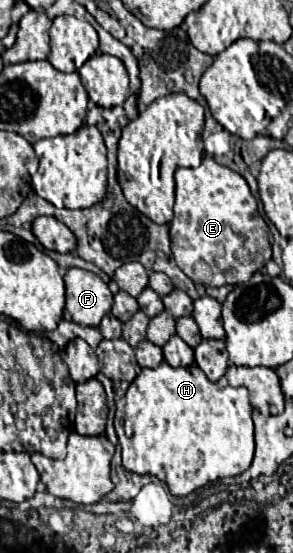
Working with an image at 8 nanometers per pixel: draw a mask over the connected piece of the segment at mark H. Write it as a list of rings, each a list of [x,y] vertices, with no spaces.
[[[161,363],[155,369],[143,369],[116,403],[114,427],[123,447],[123,467],[137,475],[155,475],[169,485],[173,495],[189,495],[209,481],[233,477],[249,469],[253,461],[253,407],[245,387],[231,387],[225,381],[209,381],[197,365],[171,367]]]

